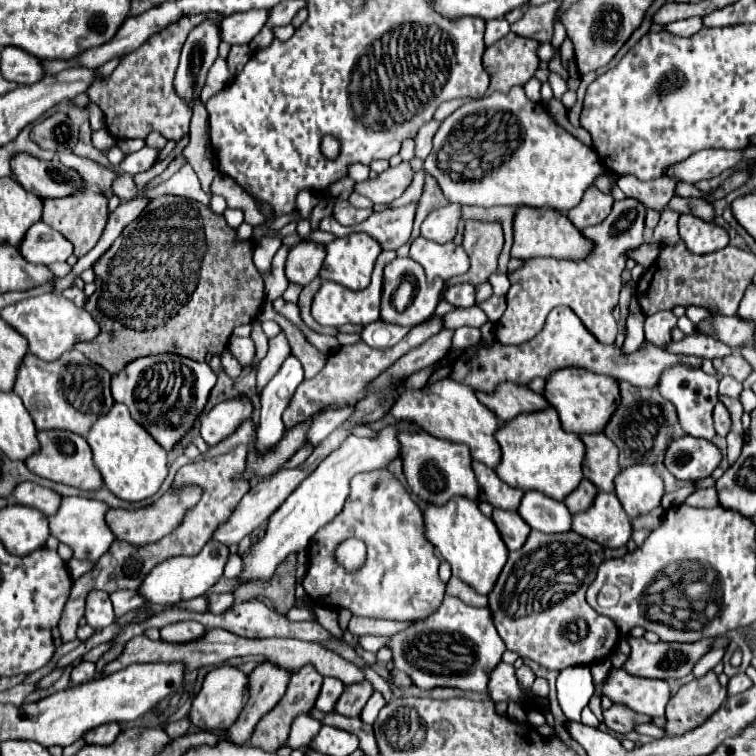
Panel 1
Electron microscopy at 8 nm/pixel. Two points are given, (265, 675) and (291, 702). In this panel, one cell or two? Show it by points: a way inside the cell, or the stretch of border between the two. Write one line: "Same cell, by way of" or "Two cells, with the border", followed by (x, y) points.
Two cells, with the border (250, 741), (259, 720), (273, 710), (279, 703), (279, 700), (285, 695), (292, 673)

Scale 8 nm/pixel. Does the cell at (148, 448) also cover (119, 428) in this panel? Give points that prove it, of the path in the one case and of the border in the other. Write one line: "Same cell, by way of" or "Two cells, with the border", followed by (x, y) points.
Same cell, by way of (138, 430)

